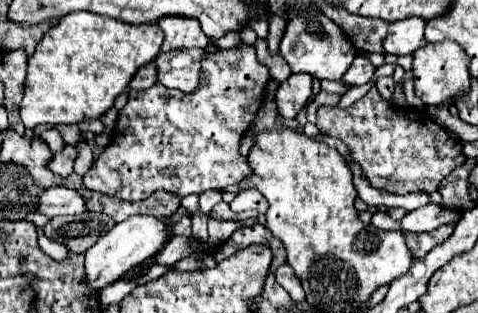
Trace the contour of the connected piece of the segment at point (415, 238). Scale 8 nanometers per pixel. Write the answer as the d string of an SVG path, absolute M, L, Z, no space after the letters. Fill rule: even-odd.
M432 230L432 232L422 232L422 234L404 234L406 236L406 244L408 248L412 250L414 258L422 258L424 254L428 254L434 246L442 244L448 234L440 234L438 230Z

